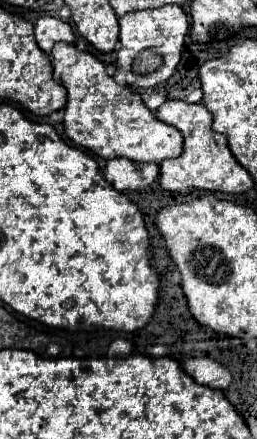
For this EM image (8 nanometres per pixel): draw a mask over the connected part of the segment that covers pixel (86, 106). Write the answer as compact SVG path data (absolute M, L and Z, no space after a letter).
M56 43L52 47L54 81L68 91L64 109L64 129L68 139L84 149L90 149L102 159L126 157L130 161L160 163L182 153L182 135L172 125L166 125L150 113L142 97L130 87L120 87L108 73L102 61L88 51L78 51L70 43Z

